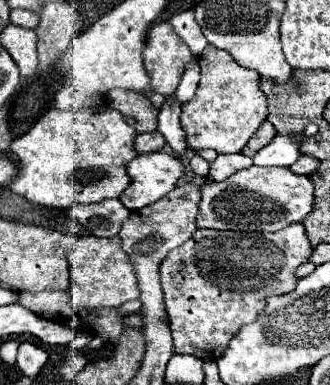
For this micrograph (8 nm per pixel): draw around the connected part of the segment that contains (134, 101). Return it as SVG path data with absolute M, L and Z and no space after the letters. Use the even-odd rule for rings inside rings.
M112 89L108 93L108 105L120 111L124 117L134 117L138 133L156 131L158 109L152 105L148 97L128 89Z

